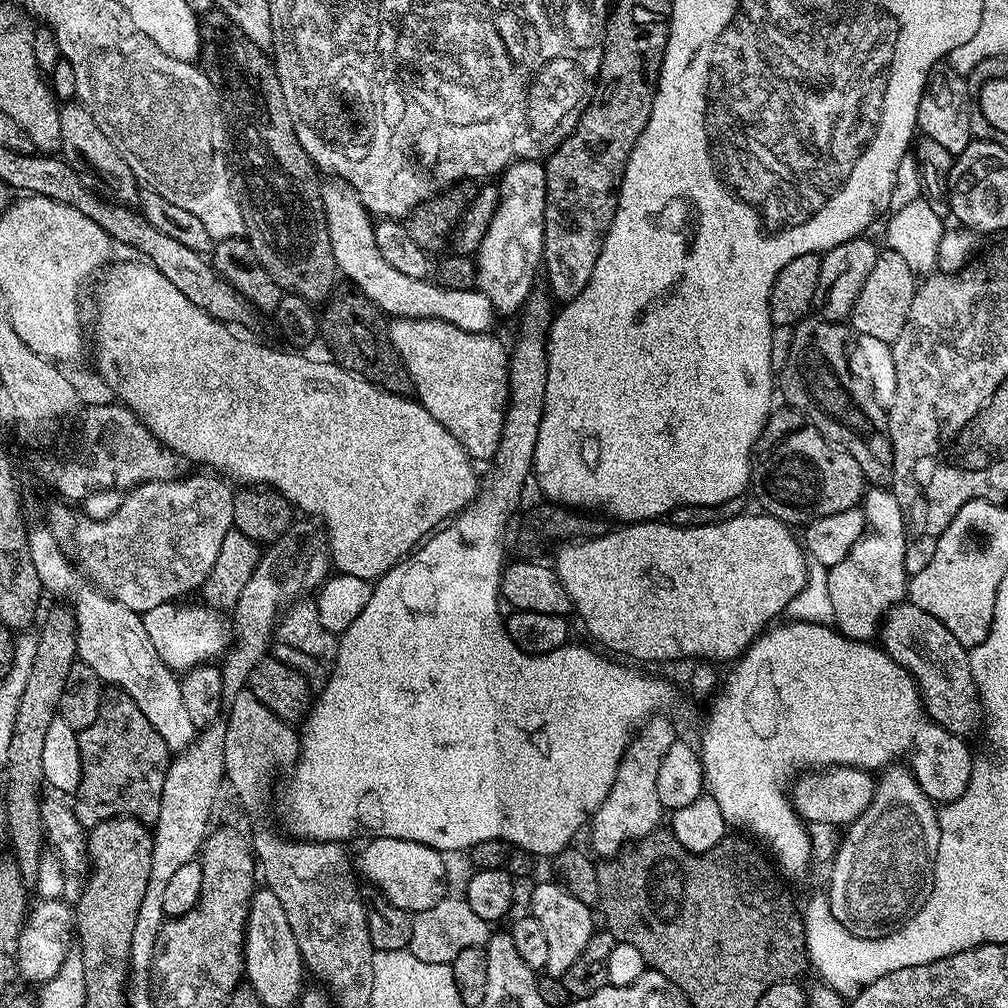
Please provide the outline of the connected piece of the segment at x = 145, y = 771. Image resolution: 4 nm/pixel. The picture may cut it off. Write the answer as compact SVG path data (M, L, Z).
M119 699L101 703L98 718L78 733L82 778L74 796L74 811L76 821L86 830L119 816L129 816L152 826L158 810L162 810L162 786L170 763L168 747L162 742L162 734L150 726L134 701Z

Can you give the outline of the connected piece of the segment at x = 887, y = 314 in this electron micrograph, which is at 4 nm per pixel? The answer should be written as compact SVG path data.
M895 254L887 255L877 255L874 270L870 270L870 276L866 278L866 282L862 282L862 290L852 307L850 328L860 336L878 338L892 345L906 326L906 318L910 314L910 306L918 287L918 276L906 262L906 258Z

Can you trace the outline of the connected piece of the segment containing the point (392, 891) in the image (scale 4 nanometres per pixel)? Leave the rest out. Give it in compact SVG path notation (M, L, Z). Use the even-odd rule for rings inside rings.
M377 836L367 841L369 844L360 852L360 872L392 904L401 905L405 912L415 914L430 910L440 900L445 899L444 860L435 848L410 842L402 838Z

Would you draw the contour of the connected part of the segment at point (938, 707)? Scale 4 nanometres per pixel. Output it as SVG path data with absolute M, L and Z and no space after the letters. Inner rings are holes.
M901 602L889 609L888 615L882 622L882 636L883 632L882 646L885 652L913 676L921 692L925 713L941 727L959 735L964 736L966 732L972 731L974 728L972 722L977 717L981 717L982 705L976 683L973 682L973 671L970 670L969 649L962 646L958 638L955 638L954 634L951 634L938 618L927 614L911 602Z

